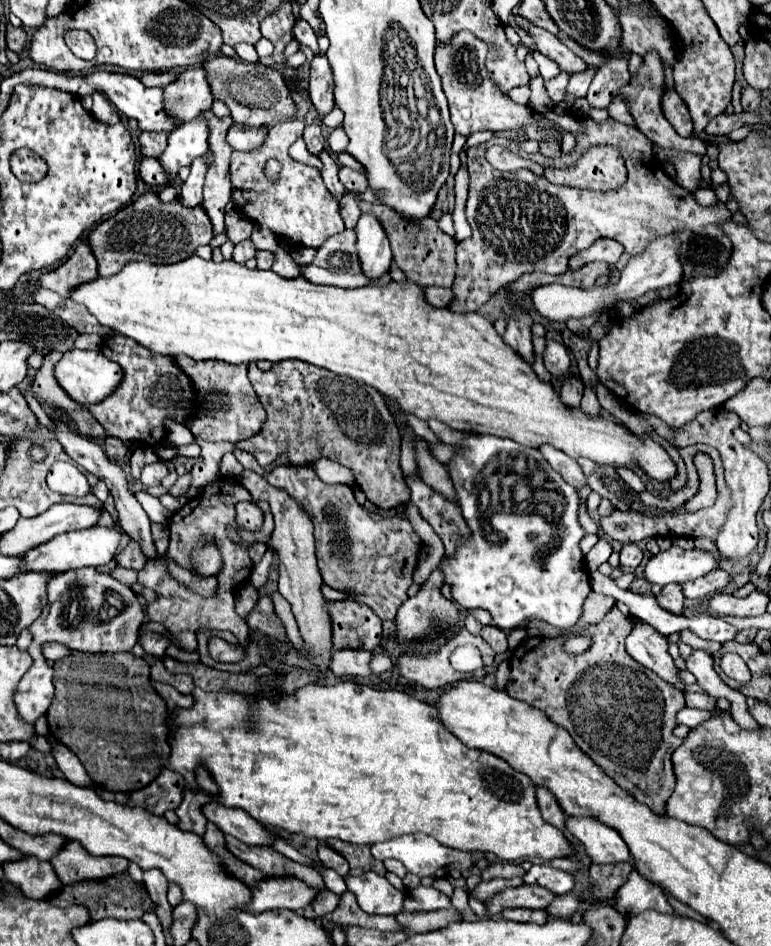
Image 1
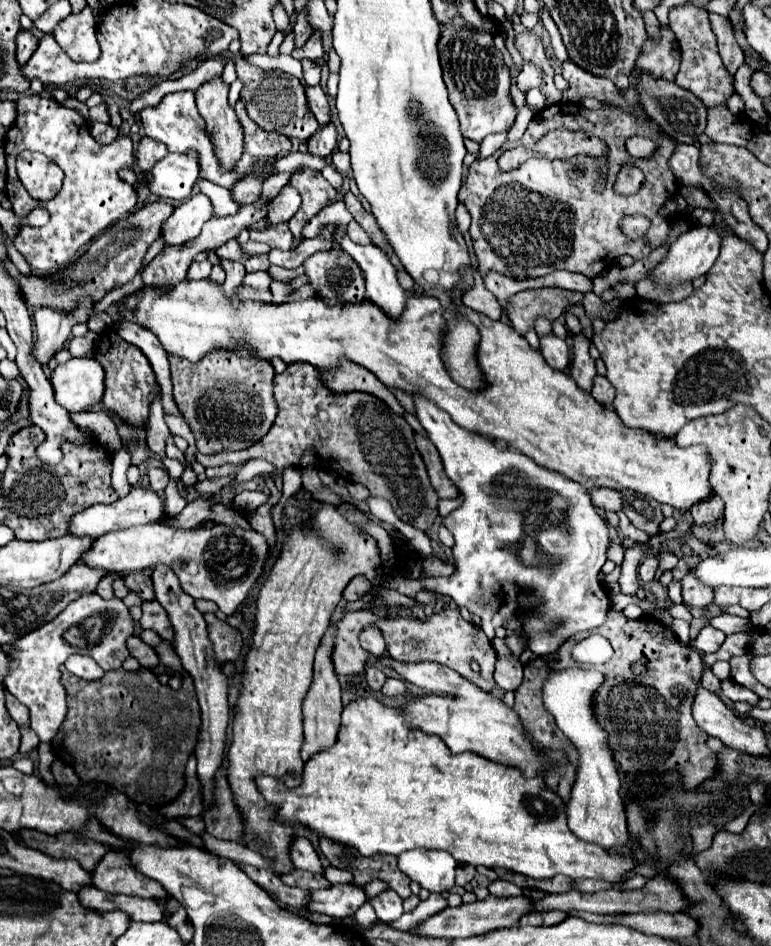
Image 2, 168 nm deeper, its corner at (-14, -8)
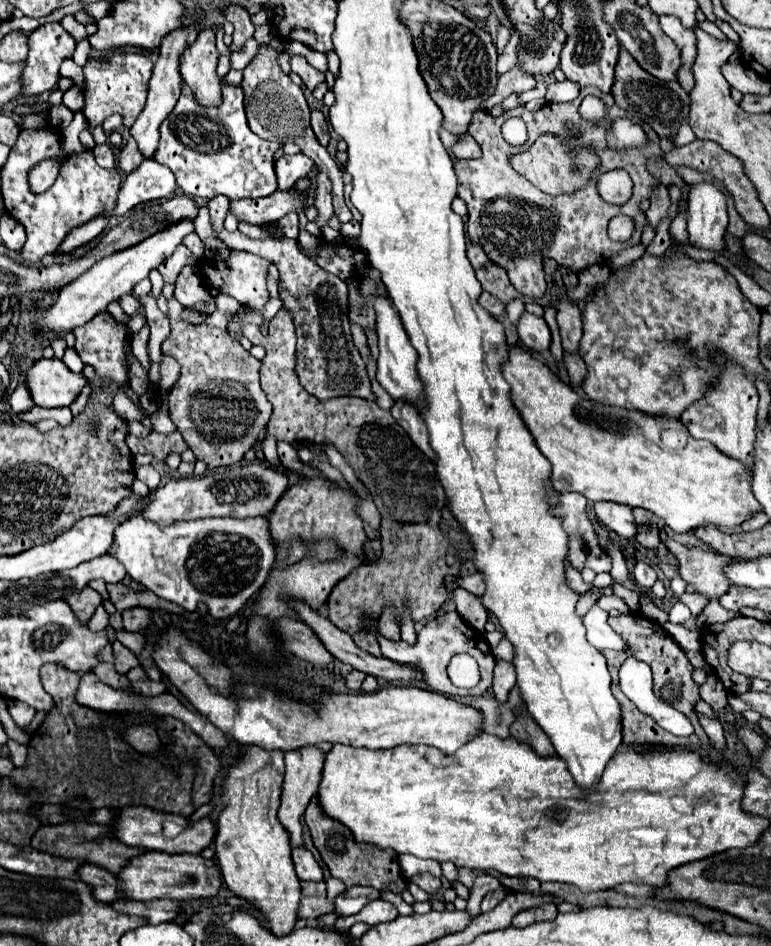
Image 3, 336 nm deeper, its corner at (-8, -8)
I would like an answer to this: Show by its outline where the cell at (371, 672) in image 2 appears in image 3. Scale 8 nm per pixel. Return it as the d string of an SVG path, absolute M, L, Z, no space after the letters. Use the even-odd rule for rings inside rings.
M351 670L347 676L345 676L345 684L351 692L359 692L361 690L361 684L365 680L365 674L359 672L359 670Z

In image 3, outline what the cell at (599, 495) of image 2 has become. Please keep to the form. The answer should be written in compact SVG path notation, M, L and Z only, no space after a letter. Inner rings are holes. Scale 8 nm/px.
M597 502L595 504L595 514L617 536L635 538L637 524L635 524L635 518L633 518L633 512L631 512L629 506L615 504L615 502Z

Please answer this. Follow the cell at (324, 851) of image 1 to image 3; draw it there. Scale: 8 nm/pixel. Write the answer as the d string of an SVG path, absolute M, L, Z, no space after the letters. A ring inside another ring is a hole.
M329 878L325 880L327 882L327 898L329 900L335 900L335 896L339 896L341 892L345 892L345 884L341 880L335 880L335 878Z

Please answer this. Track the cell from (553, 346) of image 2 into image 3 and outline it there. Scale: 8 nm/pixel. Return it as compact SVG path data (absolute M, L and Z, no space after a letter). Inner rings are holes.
M523 312L517 322L517 334L527 348L537 350L537 352L549 350L551 334L549 334L549 328L543 318L529 314L529 312Z

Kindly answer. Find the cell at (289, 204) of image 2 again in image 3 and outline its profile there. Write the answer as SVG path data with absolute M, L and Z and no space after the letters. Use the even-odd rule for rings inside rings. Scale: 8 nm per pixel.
M305 154L297 156L279 156L275 160L275 174L279 182L279 190L291 190L293 184L305 178L313 170L313 160Z

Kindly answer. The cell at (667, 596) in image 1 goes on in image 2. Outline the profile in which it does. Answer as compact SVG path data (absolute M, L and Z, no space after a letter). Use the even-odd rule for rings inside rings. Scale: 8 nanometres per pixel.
M687 574L681 580L683 586L683 602L693 608L705 608L713 602L713 588L701 584L693 574Z

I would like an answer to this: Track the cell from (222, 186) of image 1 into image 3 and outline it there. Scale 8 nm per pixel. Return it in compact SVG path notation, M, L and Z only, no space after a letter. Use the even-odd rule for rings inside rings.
M199 34L197 40L185 48L179 60L181 78L191 86L195 100L199 104L215 106L221 102L221 86L217 76L217 58L215 34Z

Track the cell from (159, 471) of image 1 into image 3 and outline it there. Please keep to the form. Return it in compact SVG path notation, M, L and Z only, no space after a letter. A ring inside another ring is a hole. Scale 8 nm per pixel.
M139 466L139 468L135 470L135 476L137 476L141 482L145 482L151 490L155 490L155 488L159 486L159 482L161 482L161 476L159 476L159 472L157 472L153 466Z

